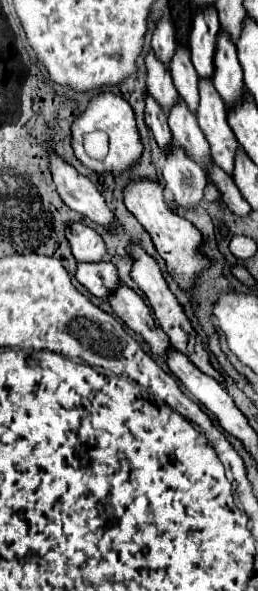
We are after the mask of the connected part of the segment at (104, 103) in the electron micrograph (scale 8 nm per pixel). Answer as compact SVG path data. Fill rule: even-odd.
M101 92L89 100L87 108L71 124L71 144L73 144L75 156L93 172L107 172L107 174L129 172L133 170L133 166L137 164L141 156L141 138L135 126L135 114L131 106L123 98L115 96L113 92ZM93 130L103 130L109 136L109 152L103 158L91 158L83 148L83 134L93 132Z

